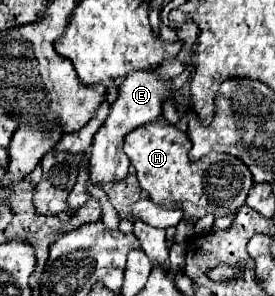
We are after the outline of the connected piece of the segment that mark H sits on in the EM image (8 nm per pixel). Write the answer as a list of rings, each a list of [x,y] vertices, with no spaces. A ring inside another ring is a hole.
[[[156,120],[132,130],[124,138],[124,152],[136,168],[142,190],[158,204],[180,206],[188,220],[198,220],[204,214],[220,218],[236,212],[246,202],[248,190],[254,184],[250,170],[236,156],[210,152],[198,162],[190,162],[188,136],[166,120]]]

